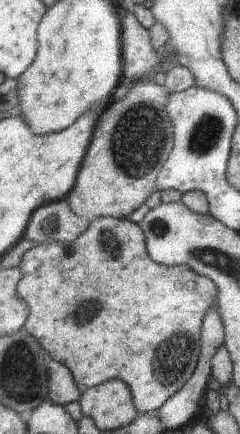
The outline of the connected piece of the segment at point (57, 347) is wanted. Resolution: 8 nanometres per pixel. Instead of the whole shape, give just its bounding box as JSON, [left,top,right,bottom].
[17,217,217,414]

